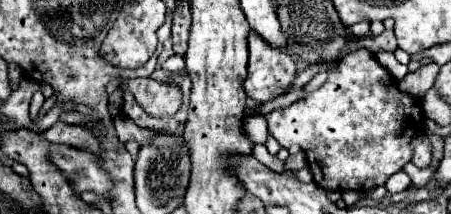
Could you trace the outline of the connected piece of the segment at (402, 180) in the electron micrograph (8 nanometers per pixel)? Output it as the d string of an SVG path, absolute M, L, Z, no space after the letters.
M398 171L396 175L392 175L388 181L386 181L386 189L388 193L400 193L404 189L410 187L410 177L404 173L404 171Z

